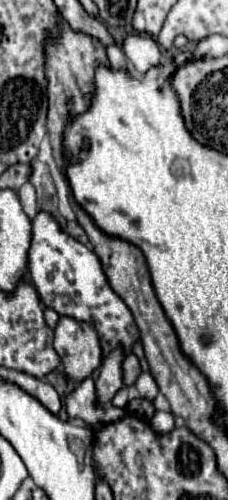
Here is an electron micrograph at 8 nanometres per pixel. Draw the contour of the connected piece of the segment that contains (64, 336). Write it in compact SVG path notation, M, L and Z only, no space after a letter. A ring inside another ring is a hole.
M67 316L59 318L53 348L65 366L67 380L73 384L89 378L103 360L99 338L91 324L77 322Z

